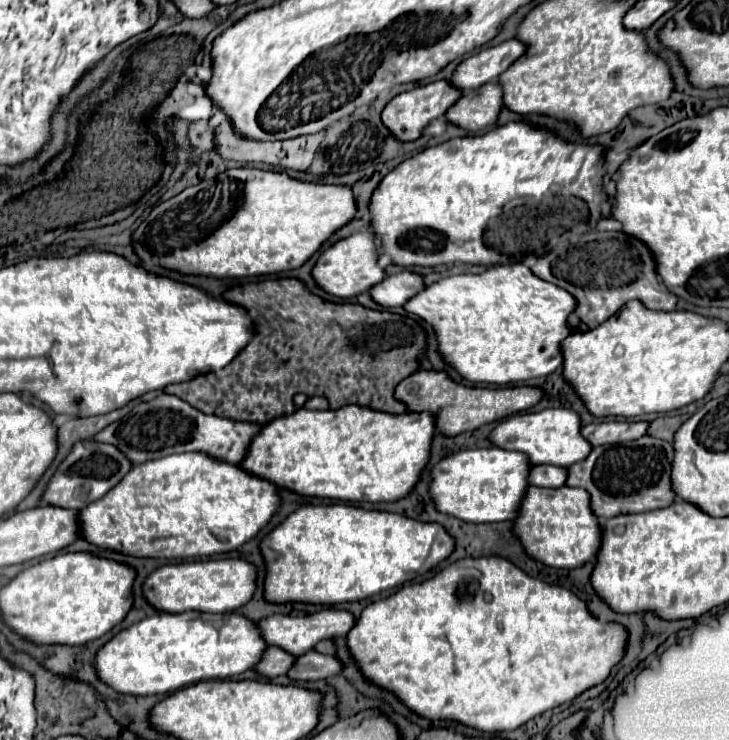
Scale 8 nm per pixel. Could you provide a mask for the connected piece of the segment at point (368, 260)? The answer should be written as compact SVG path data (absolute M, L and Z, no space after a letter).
M368 233L350 235L346 239L336 241L334 245L330 245L318 257L318 261L312 269L312 277L318 283L318 287L324 289L328 295L348 299L348 297L354 297L358 293L368 291L372 285L376 285L384 279L384 271L376 265L376 259L378 259L378 255L374 251L374 243Z

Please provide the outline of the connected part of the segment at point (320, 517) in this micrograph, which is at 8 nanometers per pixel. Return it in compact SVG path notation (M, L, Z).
M304 505L290 513L260 541L260 555L266 565L264 599L268 603L308 605L336 605L360 601L424 575L440 561L444 561L452 551L454 541L438 523L420 523L404 515L364 511L350 505Z

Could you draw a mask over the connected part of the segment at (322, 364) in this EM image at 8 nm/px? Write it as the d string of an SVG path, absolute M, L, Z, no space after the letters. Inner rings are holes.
M266 279L258 283L236 285L222 293L222 299L246 309L252 315L252 341L238 357L220 373L198 375L190 381L164 387L164 393L176 395L206 415L230 417L232 421L248 421L264 425L280 415L292 413L292 397L306 393L320 395L330 401L332 409L360 405L382 413L404 413L406 407L394 399L394 387L418 369L416 357L424 351L426 335L410 317L400 317L390 311L372 311L360 305L338 305L322 301L306 291L298 279Z

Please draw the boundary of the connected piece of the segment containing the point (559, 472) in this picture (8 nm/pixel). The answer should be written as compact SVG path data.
M536 465L536 467L530 467L530 473L528 473L528 485L534 485L534 487L556 489L558 485L564 485L564 481L566 481L566 469L554 467L554 465Z

